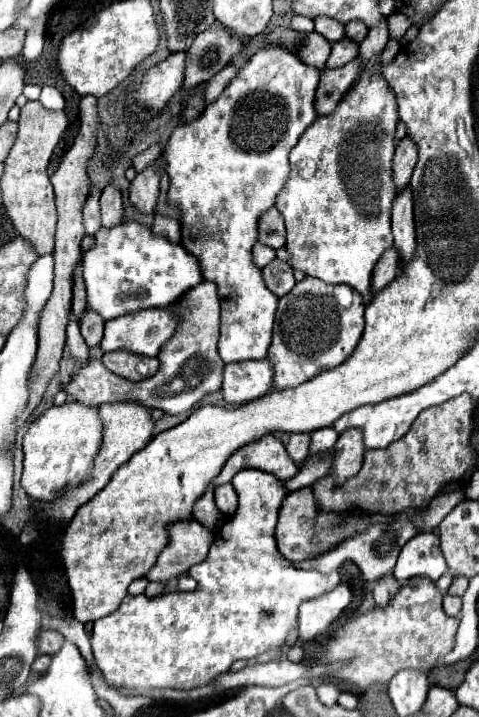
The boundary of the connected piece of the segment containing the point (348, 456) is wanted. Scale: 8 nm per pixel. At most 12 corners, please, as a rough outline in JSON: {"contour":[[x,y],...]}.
{"contour":[[350,428],[338,436],[334,466],[338,484],[362,468],[364,436]]}

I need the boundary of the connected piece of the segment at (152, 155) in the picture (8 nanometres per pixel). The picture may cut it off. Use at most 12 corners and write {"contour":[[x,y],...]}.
{"contour":[[154,145],[133,159],[137,173],[158,160],[162,149]]}

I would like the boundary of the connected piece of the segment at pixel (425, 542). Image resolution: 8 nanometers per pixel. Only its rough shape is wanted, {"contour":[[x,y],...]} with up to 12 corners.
{"contour":[[420,532],[400,550],[394,578],[438,580],[448,570],[436,534]]}

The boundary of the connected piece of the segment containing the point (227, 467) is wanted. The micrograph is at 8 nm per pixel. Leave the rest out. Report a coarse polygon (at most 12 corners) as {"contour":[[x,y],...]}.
{"contour":[[272,434],[228,458],[214,486],[242,468],[288,480],[298,472],[284,444]]}

